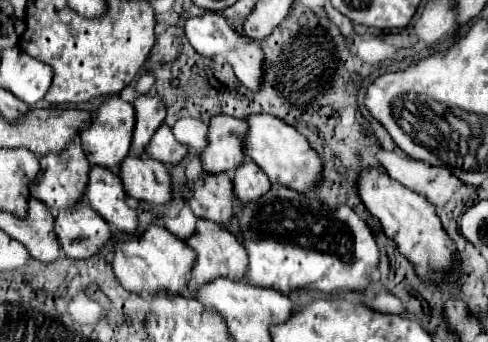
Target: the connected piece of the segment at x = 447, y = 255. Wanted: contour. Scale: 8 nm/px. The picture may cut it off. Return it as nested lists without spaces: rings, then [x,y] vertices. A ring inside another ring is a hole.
[[[366,168],[356,178],[358,196],[362,198],[364,206],[370,210],[372,216],[376,216],[384,228],[384,234],[392,238],[398,244],[398,250],[414,262],[416,270],[424,274],[424,278],[430,278],[430,270],[446,272],[452,268],[452,254],[456,254],[454,242],[444,232],[440,218],[436,214],[436,206],[426,200],[422,194],[406,188],[404,184],[392,180],[388,172],[382,172],[378,168]]]

